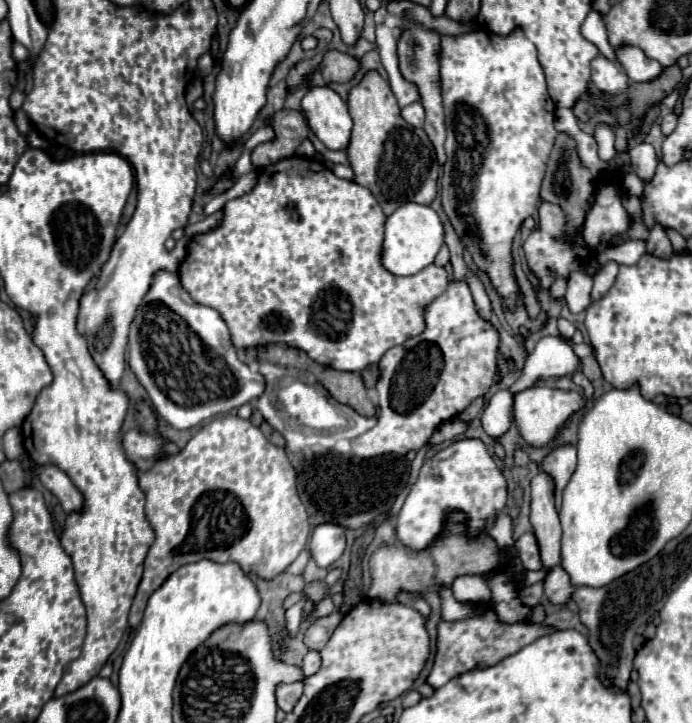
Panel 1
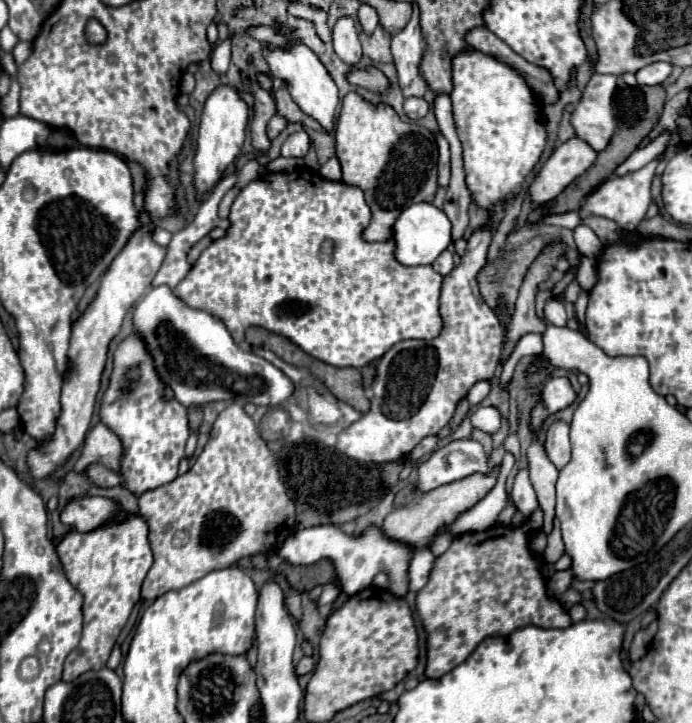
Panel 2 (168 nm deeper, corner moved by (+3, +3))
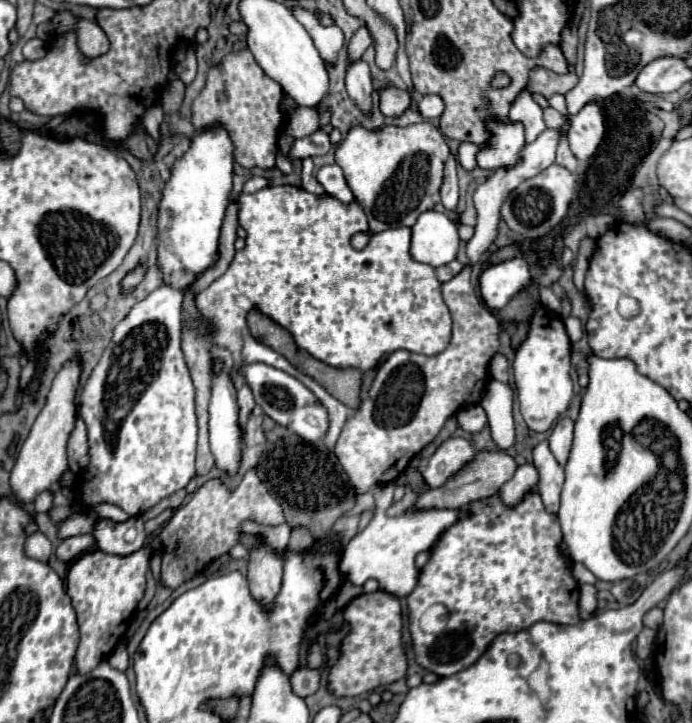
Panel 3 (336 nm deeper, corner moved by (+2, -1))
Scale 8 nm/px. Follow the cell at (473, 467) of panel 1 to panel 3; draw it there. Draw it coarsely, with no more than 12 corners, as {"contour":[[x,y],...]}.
{"contour":[[466,438],[438,446],[422,470],[428,486],[442,486],[474,458]]}

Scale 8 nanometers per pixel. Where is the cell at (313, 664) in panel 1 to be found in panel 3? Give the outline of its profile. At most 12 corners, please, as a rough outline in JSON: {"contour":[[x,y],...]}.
{"contour":[[300,668],[290,678],[294,694],[306,698],[318,690],[320,672]]}

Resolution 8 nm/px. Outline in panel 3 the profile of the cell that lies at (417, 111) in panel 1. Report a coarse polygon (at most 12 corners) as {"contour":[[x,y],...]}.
{"contour":[[422,96],[418,110],[424,118],[440,118],[444,100]]}

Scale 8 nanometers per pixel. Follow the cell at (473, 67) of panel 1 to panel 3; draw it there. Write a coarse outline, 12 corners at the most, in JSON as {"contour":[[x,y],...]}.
{"contour":[[490,122],[490,148],[478,166],[498,170],[518,162],[524,130],[516,122]]}

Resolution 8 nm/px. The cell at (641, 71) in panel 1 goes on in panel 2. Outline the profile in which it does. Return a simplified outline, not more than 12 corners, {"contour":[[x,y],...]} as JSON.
{"contour":[[653,62],[635,72],[641,86],[663,84],[671,64]]}

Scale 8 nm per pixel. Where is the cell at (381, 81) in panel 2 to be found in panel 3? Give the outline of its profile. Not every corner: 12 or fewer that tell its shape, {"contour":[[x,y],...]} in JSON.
{"contour":[[400,88],[380,90],[384,116],[402,116],[412,94]]}

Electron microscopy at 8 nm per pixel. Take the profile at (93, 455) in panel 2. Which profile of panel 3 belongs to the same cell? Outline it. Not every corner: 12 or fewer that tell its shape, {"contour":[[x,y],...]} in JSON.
{"contour":[[80,416],[68,438],[68,466],[86,466],[86,426]]}

